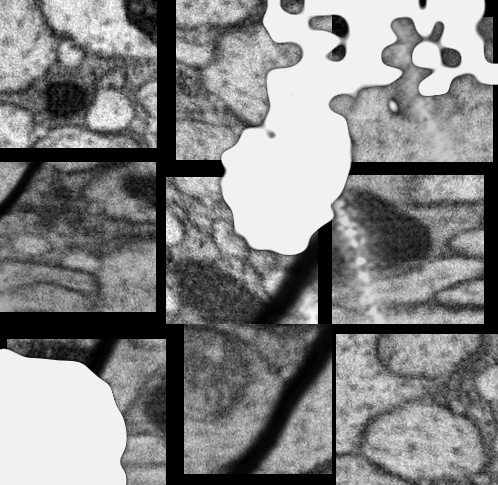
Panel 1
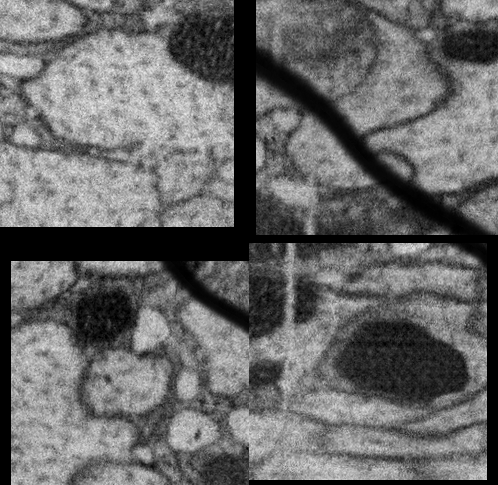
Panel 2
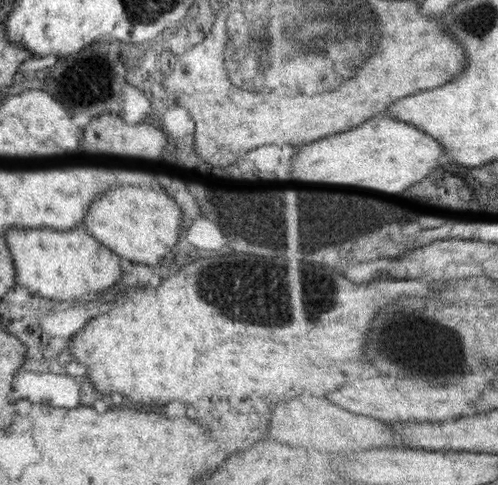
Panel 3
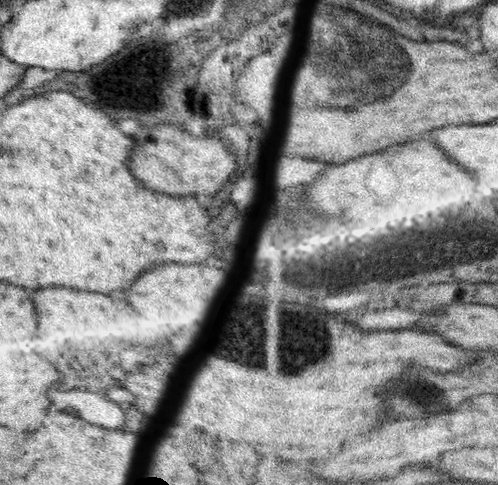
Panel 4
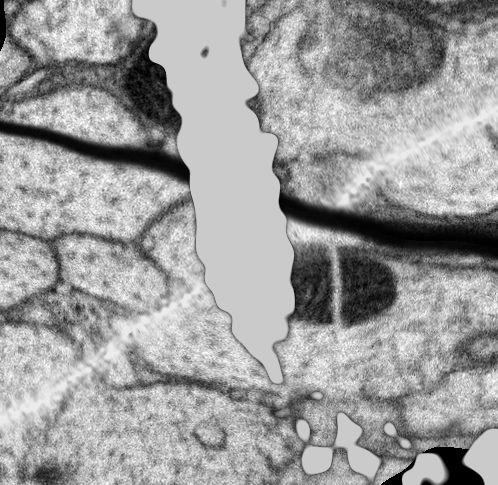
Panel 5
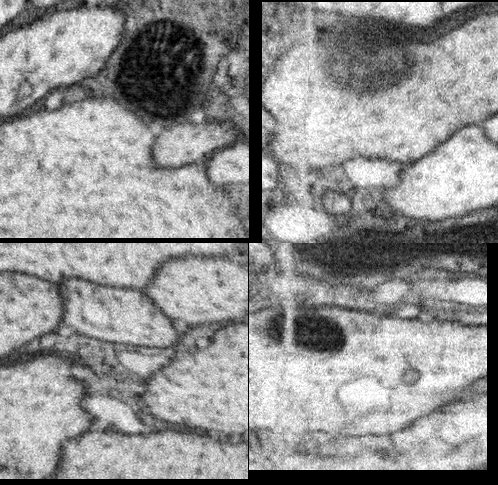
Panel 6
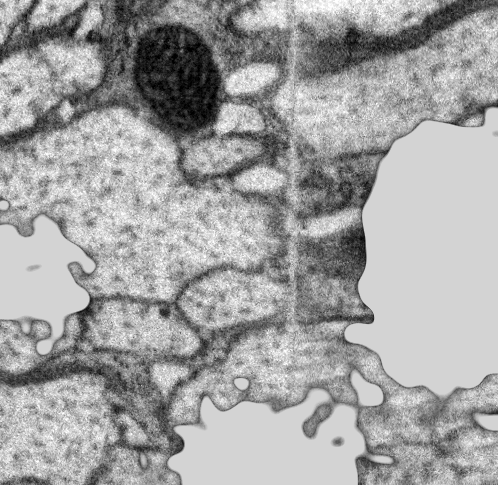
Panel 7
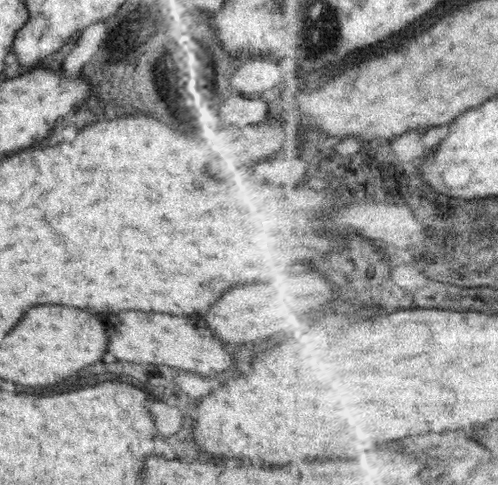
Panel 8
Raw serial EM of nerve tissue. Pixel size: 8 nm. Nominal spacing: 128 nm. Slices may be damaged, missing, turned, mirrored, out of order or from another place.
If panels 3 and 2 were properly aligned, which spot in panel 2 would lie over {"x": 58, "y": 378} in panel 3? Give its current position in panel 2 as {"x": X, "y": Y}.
{"x": 36, "y": 121}

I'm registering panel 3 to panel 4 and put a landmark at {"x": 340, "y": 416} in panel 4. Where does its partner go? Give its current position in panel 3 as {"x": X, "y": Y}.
{"x": 360, "y": 360}

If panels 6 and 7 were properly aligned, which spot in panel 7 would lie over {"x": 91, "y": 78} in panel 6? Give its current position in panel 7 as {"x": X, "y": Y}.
{"x": 97, "y": 84}

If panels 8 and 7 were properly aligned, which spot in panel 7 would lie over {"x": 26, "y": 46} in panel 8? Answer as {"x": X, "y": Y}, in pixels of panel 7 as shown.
{"x": 23, "y": 38}

